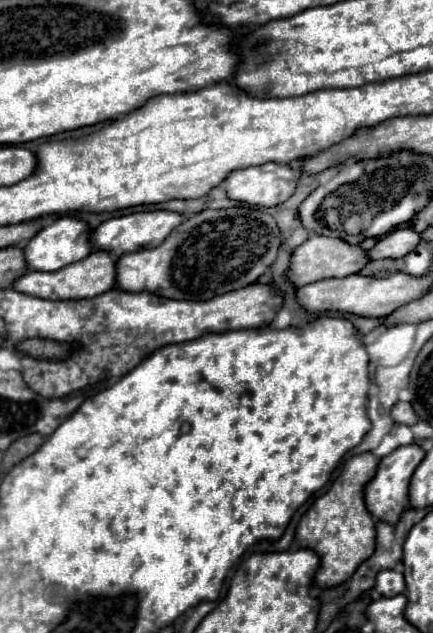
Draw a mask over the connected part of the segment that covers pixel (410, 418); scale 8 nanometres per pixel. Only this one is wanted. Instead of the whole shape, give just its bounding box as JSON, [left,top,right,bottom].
[391,403,417,425]

